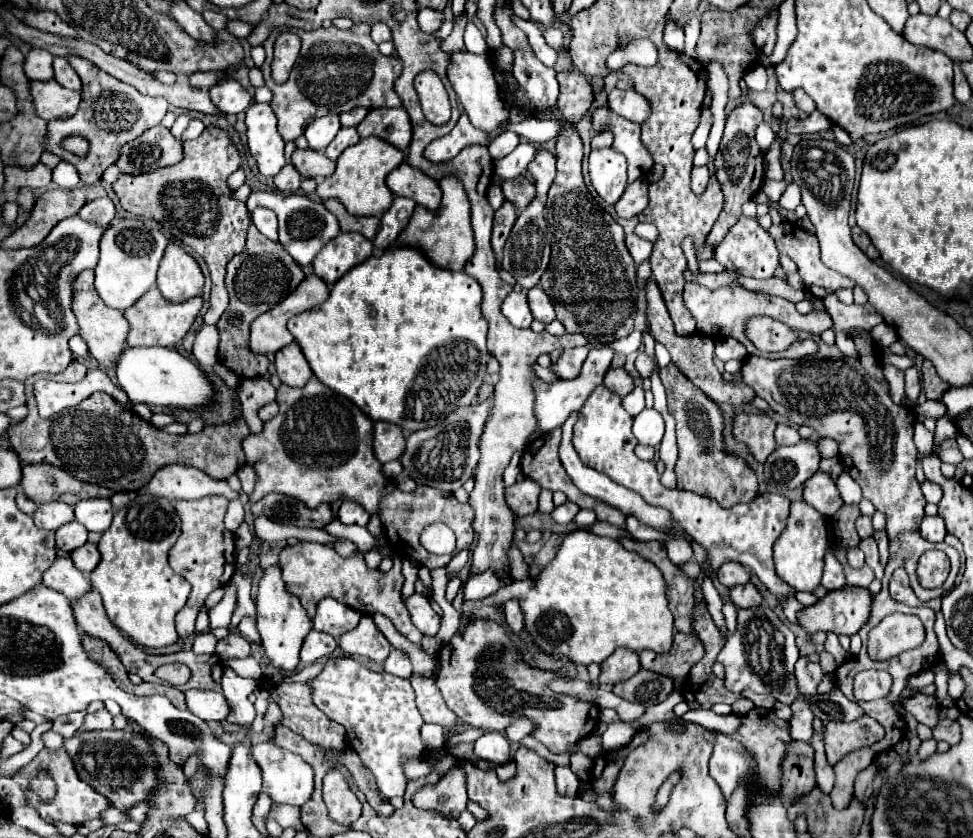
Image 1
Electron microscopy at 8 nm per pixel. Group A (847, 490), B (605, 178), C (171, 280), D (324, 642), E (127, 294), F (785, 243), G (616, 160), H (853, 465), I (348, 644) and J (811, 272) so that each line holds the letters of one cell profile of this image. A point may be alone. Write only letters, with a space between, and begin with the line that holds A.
A
B G
C
D
E
F J
H
I

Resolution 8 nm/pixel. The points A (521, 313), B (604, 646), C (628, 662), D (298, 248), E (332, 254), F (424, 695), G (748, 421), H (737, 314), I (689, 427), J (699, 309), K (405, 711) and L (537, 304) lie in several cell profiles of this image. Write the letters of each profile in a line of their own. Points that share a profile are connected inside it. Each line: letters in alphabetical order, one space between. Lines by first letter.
A
B
C
D
E
F
G
H J
I
K
L

